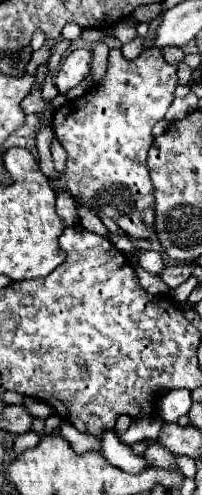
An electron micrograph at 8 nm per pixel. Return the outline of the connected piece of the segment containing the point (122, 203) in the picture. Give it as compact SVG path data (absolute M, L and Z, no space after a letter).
M112 48L110 50L110 56L108 56L108 72L104 76L104 80L100 84L94 86L92 92L72 100L72 102L66 102L62 108L58 108L54 114L52 114L52 128L54 128L54 134L56 138L60 140L62 148L68 152L68 160L66 160L66 170L58 174L58 178L50 178L50 186L54 188L56 194L62 194L62 192L68 192L76 202L82 202L88 210L92 210L94 214L98 216L110 216L130 238L152 238L154 236L154 196L152 196L152 180L150 180L150 174L148 174L148 168L146 168L146 158L148 158L148 150L150 150L150 144L154 140L152 136L152 128L158 120L164 118L166 110L170 108L172 100L174 100L174 88L178 84L178 76L176 76L176 66L170 66L164 58L162 58L162 52L152 52L150 56L138 56L138 60L126 60L122 54L120 54L120 48Z

